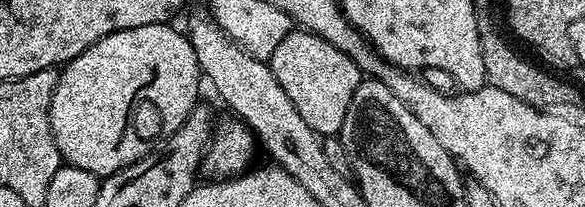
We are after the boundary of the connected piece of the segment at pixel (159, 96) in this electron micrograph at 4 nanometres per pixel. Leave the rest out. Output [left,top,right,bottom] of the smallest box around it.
[49,22,201,176]

